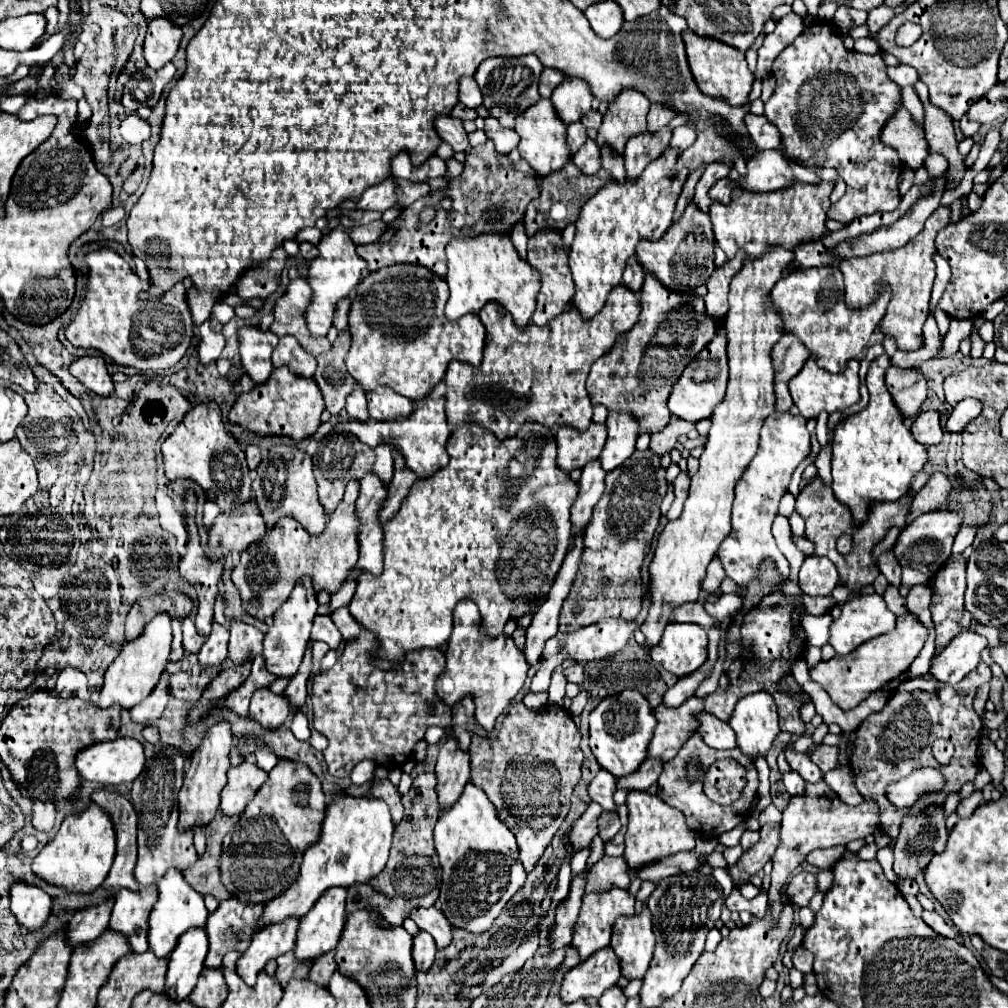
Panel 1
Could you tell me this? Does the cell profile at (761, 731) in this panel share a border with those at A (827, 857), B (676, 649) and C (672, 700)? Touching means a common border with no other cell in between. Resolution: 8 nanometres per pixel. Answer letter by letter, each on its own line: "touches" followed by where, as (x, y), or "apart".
A: apart
B: apart
C: apart

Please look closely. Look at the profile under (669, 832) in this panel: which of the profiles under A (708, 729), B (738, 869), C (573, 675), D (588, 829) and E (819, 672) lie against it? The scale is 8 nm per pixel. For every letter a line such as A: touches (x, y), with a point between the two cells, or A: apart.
A: apart
B: apart
C: apart
D: apart
E: apart

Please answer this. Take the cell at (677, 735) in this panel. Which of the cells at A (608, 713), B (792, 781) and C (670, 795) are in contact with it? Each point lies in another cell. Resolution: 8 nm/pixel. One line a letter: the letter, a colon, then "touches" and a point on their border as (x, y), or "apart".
A: touches (651, 732)
B: apart
C: touches (681, 746)

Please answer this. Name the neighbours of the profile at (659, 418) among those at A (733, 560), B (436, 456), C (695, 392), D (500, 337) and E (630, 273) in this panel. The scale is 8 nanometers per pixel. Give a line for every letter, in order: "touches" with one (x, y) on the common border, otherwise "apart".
A: apart
B: apart
C: touches (684, 369)
D: touches (610, 348)
E: touches (643, 282)

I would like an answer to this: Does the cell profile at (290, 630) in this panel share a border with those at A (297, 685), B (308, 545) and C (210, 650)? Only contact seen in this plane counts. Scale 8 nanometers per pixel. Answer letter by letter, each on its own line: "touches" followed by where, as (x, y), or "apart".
A: touches (301, 660)
B: touches (292, 589)
C: apart

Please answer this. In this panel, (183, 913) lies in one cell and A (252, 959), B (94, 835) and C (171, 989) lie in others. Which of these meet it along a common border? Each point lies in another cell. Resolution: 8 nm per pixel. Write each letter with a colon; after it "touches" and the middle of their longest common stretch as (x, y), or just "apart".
A: apart
B: apart
C: touches (182, 934)

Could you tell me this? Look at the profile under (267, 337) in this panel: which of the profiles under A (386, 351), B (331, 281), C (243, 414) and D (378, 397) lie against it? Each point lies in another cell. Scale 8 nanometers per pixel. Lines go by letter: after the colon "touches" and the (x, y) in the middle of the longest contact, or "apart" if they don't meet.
A: apart
B: apart
C: touches (266, 379)
D: apart

